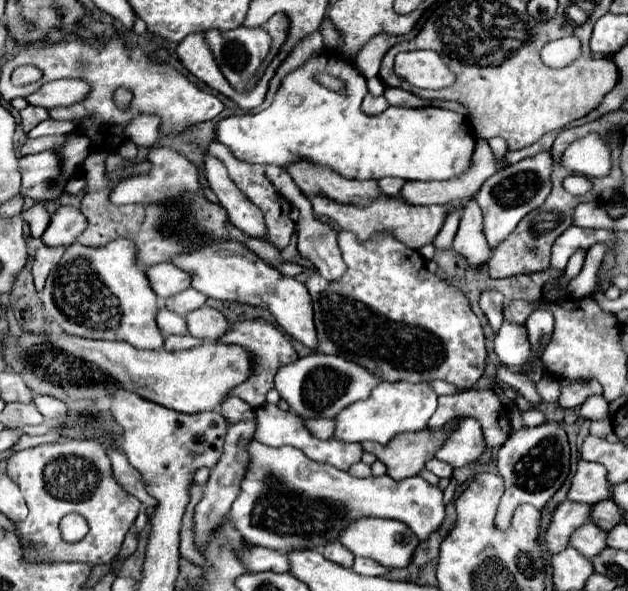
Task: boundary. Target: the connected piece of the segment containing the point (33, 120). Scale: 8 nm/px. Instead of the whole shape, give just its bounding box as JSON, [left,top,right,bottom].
[19,105,49,133]

